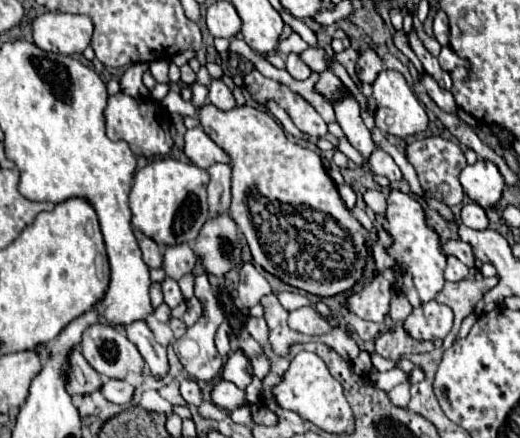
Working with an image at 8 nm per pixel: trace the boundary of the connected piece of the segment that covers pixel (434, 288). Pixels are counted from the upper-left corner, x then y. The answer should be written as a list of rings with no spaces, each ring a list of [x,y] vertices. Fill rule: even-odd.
[[[390,191],[388,197],[388,209],[386,217],[376,217],[376,221],[390,231],[394,237],[394,245],[390,249],[390,255],[394,255],[400,261],[400,267],[394,267],[398,275],[398,289],[404,287],[404,297],[410,301],[412,307],[420,307],[436,297],[436,293],[444,287],[444,269],[446,269],[446,257],[440,251],[440,239],[438,235],[428,227],[424,209],[420,201],[412,195]]]

